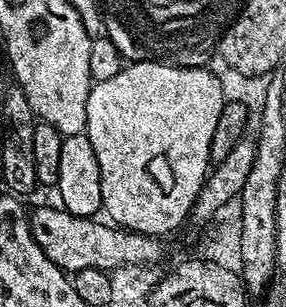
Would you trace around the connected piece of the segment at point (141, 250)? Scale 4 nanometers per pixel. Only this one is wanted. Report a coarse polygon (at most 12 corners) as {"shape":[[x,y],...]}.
{"shape":[[63,207],[31,210],[46,259],[82,267],[147,267],[161,238],[130,233]]}

